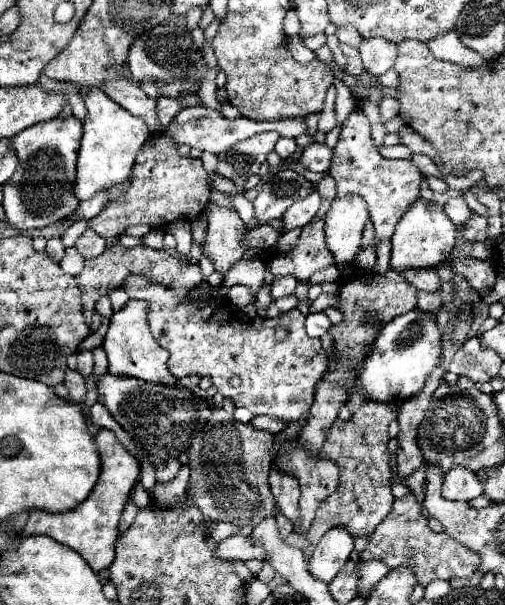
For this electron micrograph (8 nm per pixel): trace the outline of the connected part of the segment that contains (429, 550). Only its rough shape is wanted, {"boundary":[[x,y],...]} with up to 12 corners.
{"boundary":[[413,492],[393,502],[363,562],[409,566],[421,586],[469,578],[477,552],[427,526]]}

